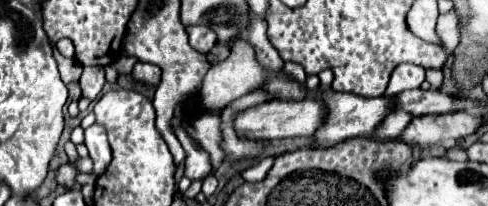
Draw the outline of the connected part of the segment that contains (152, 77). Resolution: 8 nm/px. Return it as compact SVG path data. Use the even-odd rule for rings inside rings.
M137 62L135 68L133 68L133 78L157 86L159 80L161 80L161 68L157 68L155 64L141 64L141 62Z

